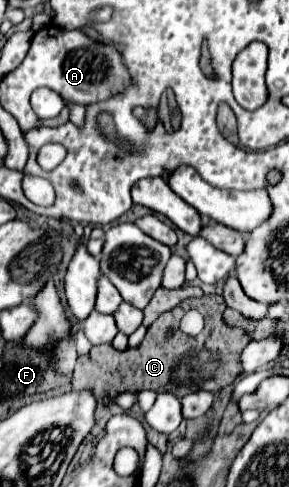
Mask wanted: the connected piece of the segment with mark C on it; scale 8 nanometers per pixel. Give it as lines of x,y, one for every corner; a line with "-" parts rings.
203,295
201,299
187,299
181,303
185,311
191,307
205,315
205,329
197,337
189,337
179,331
179,321
183,315
169,311
161,315
149,329
143,343
137,349
127,349
123,353
115,351
111,345
93,347
87,355
77,359
73,371
73,389
91,389
97,397
113,397
115,391
169,391
179,399
193,391
217,393
225,385
231,385
243,371
239,355
251,341
247,331
229,327
223,323
225,301
221,295

